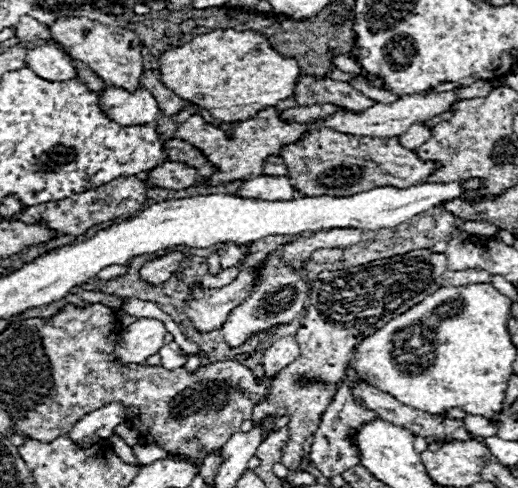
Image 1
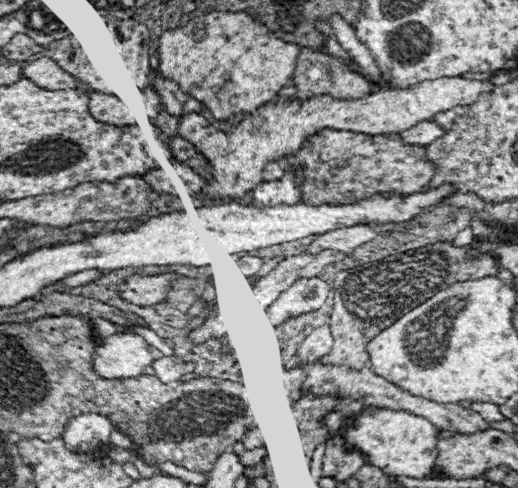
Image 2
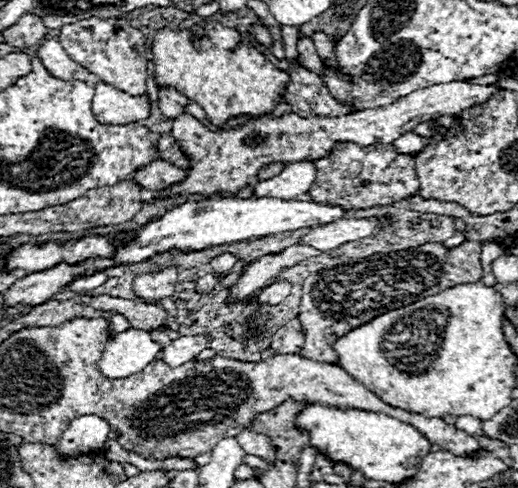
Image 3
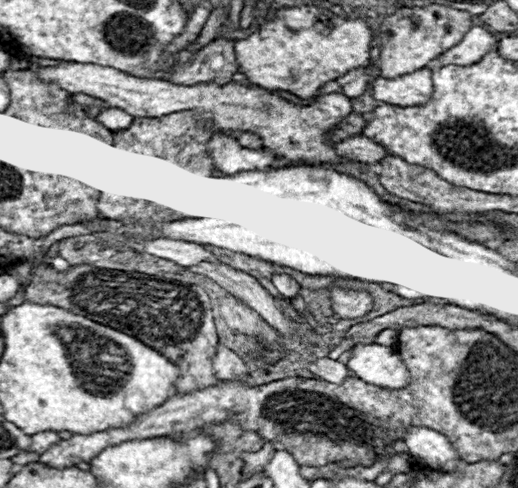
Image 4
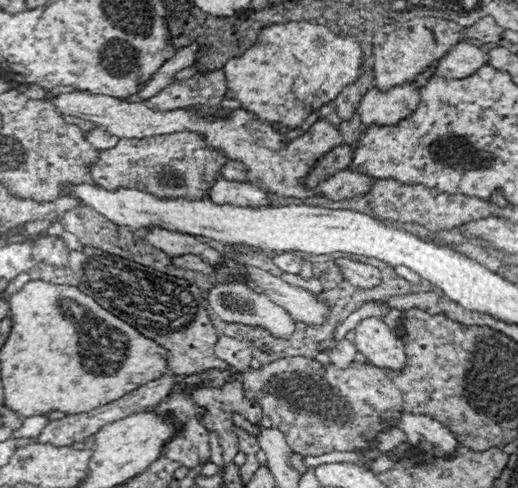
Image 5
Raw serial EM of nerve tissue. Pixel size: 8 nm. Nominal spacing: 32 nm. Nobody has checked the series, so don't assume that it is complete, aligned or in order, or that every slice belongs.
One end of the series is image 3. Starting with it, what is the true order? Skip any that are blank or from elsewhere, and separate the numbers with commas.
3, 4, 2, 5, 1

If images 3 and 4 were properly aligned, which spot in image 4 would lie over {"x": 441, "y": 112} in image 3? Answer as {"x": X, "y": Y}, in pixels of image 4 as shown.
{"x": 86, "y": 90}

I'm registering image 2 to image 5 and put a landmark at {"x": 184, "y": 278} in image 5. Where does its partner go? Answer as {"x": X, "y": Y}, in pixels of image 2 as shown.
{"x": 345, "y": 268}

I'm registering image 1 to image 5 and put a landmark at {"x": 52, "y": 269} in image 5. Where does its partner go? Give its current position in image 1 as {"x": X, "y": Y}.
{"x": 467, "y": 270}

